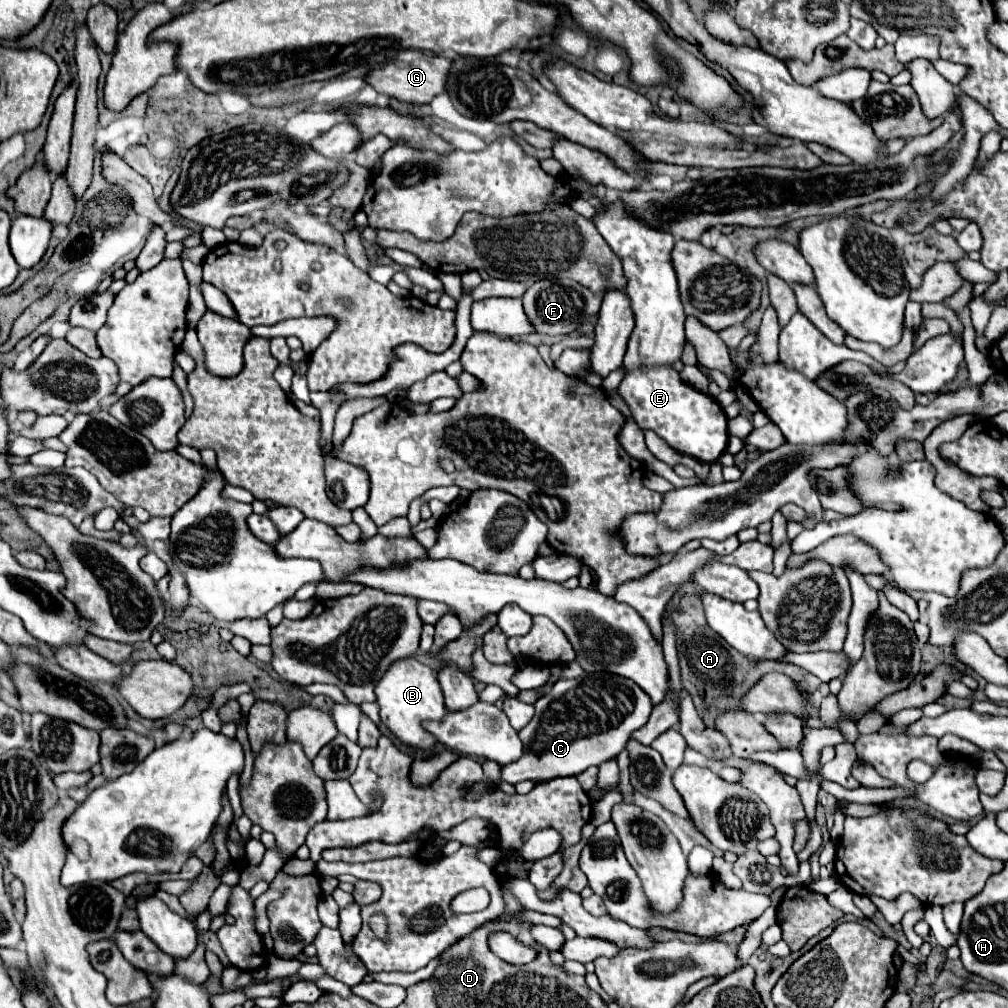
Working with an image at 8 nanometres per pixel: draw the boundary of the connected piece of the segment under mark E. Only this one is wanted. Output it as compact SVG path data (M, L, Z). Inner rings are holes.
M620 201L606 203L606 209L598 211L594 219L596 229L624 265L624 275L628 279L626 289L636 321L624 357L624 369L628 373L620 383L618 393L630 405L640 429L652 429L678 453L714 463L720 459L728 443L728 417L716 399L686 385L680 381L678 373L668 367L668 363L680 359L686 341L686 313L682 309L676 271L670 257L674 237L628 217L622 207L624 205Z

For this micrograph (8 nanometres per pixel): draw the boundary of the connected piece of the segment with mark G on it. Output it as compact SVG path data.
M402 51L398 53L392 61L372 69L364 81L368 85L372 85L378 93L394 97L398 101L404 103L414 103L414 105L424 105L430 103L432 97L444 93L444 85L446 85L446 75L450 69L452 61L444 59L444 57L436 57L436 55L428 55L422 51Z

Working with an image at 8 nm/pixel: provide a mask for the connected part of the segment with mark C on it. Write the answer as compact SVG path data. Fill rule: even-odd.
M584 673L576 679L560 679L534 707L536 713L530 725L518 731L526 753L502 767L502 779L512 785L526 779L550 781L580 775L590 765L614 759L626 747L630 733L640 729L652 713L650 697L634 681L610 673Z

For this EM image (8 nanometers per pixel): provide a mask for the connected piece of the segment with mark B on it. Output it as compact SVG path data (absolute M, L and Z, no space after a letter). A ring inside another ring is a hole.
M404 657L394 661L394 665L390 665L390 669L386 669L386 673L382 675L382 679L376 683L376 699L380 703L380 717L382 723L406 745L414 747L414 749L430 749L436 739L432 735L428 735L422 729L422 721L426 719L442 719L442 715L446 715L446 707L444 707L444 695L440 689L440 683L436 679L436 673L420 663L416 657Z

